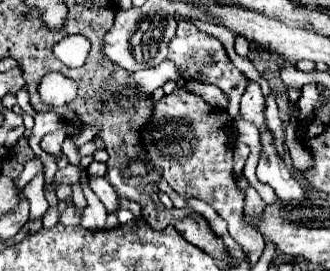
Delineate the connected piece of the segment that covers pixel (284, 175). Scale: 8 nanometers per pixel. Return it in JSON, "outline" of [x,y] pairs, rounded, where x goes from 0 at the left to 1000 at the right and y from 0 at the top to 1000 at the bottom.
{"outline":[[[818,476],[788,483],[788,535],[794,535],[794,565],[776,624],[782,668],[818,683],[848,734],[867,734],[867,742],[921,734],[927,705],[909,690],[897,653],[867,624],[855,579],[836,557],[830,491]]]}

